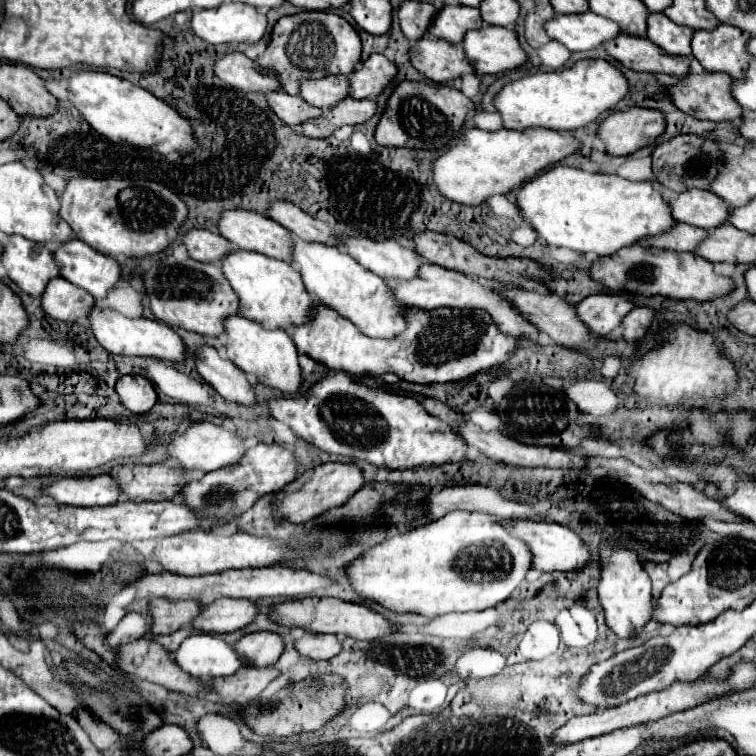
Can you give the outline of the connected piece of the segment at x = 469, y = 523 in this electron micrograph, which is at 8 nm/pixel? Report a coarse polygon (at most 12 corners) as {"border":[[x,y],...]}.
{"border":[[448,512],[346,566],[366,602],[482,612],[532,556],[482,512]]}

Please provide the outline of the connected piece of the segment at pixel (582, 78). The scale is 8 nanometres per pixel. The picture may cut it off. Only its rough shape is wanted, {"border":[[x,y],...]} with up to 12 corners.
{"border":[[606,60],[510,82],[512,130],[578,130],[628,94]]}

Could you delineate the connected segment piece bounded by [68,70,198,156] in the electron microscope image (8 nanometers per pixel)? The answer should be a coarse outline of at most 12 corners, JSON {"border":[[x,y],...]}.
{"border":[[106,72],[70,76],[70,102],[116,144],[188,154],[192,126]]}

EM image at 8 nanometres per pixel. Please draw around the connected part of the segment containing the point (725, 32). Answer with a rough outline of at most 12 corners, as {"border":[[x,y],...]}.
{"border":[[698,30],[692,54],[708,72],[744,80],[750,34]]}

